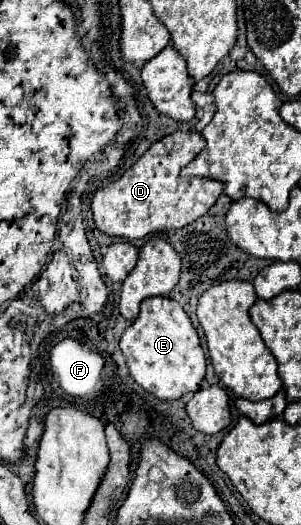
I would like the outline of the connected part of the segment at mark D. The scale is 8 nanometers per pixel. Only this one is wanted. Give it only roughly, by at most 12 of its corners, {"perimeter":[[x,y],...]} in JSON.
{"perimeter":[[199,132],[155,142],[93,196],[103,234],[139,240],[193,224],[223,184],[181,178]]}

